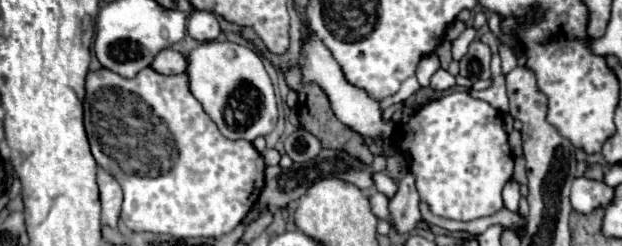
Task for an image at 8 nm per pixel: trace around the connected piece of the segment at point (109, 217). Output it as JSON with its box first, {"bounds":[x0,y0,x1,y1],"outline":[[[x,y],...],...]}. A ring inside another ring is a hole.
{"bounds":[97,168,123,228],"outline":[[[103,168],[97,170],[97,184],[99,184],[99,190],[101,190],[101,206],[103,206],[101,222],[103,222],[103,226],[117,228],[119,214],[121,214],[121,204],[123,204],[121,186]]]}

